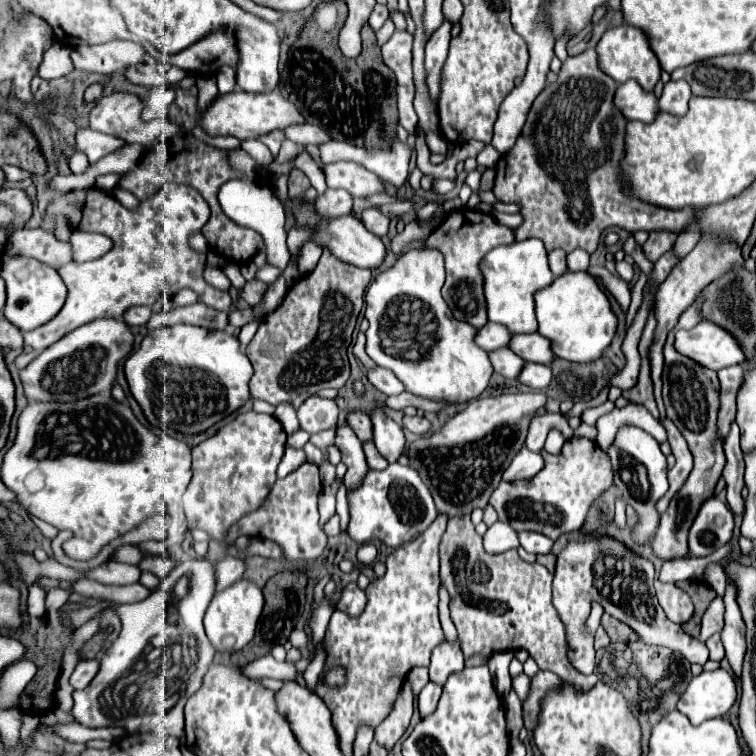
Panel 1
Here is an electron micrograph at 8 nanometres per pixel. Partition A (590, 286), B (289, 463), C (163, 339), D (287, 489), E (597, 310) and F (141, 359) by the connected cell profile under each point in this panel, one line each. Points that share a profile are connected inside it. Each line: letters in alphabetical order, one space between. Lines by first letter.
A E
B
C F
D

